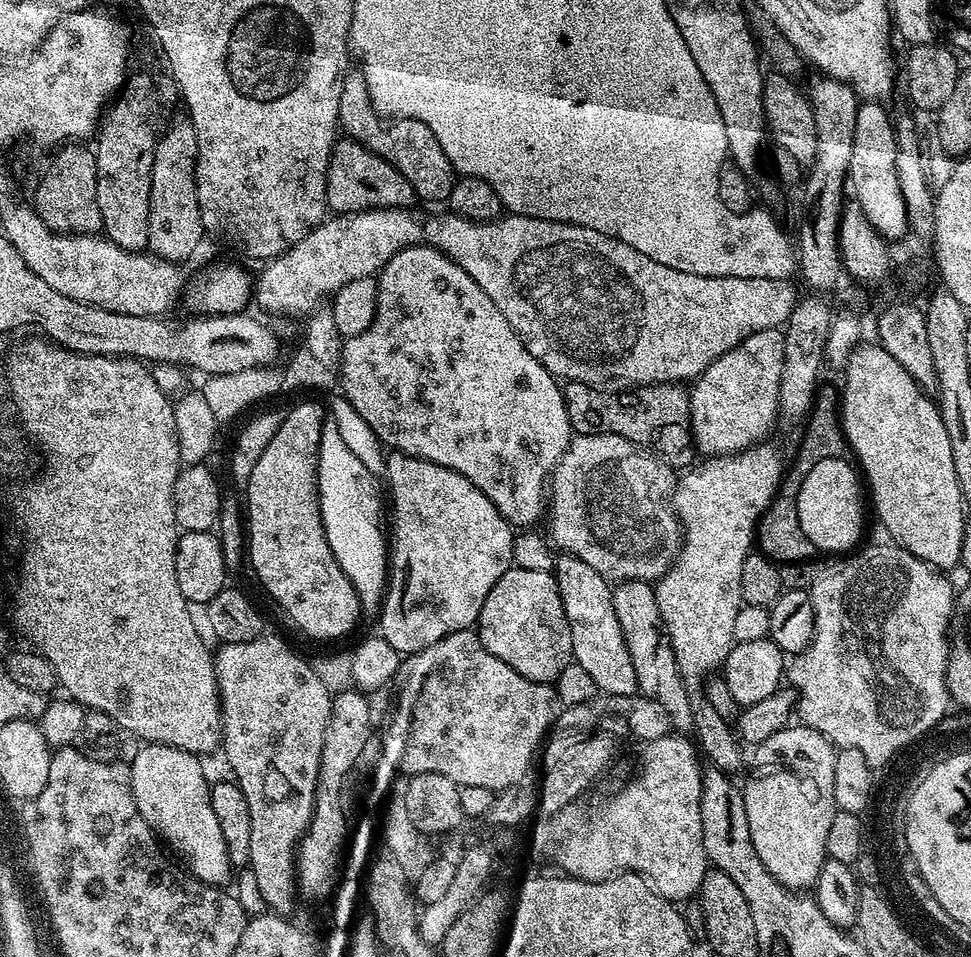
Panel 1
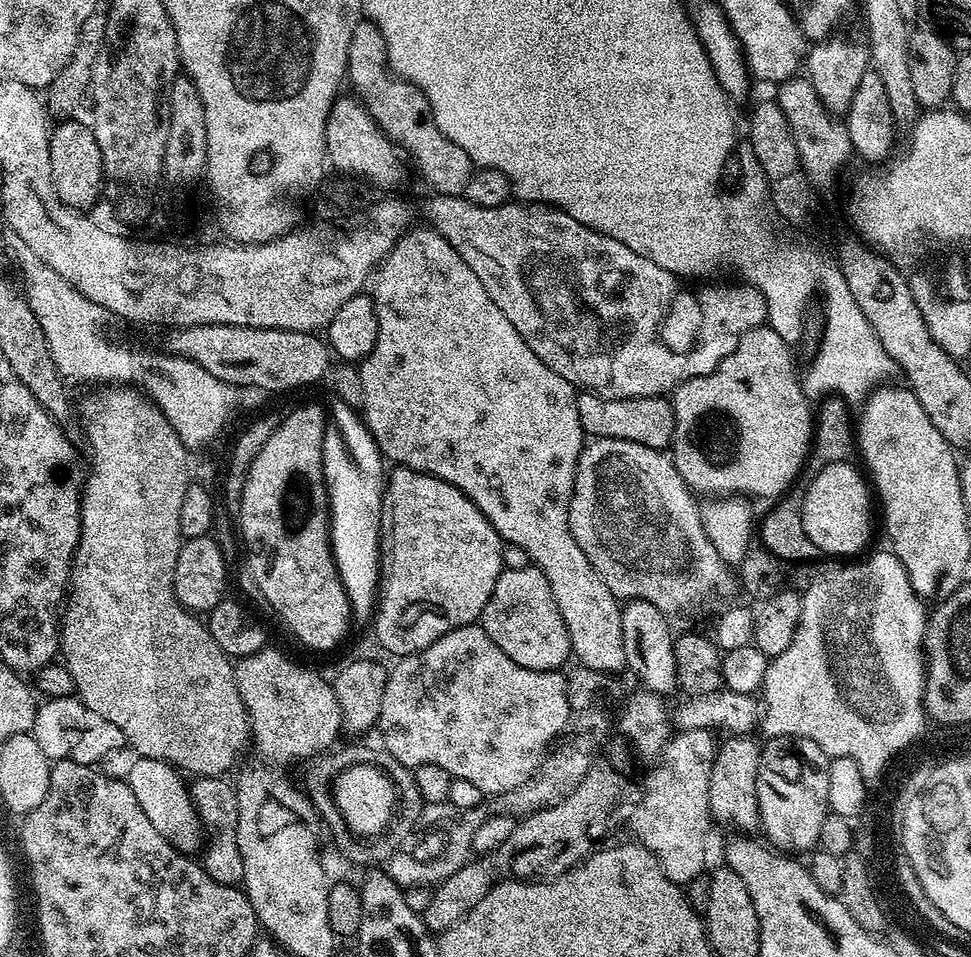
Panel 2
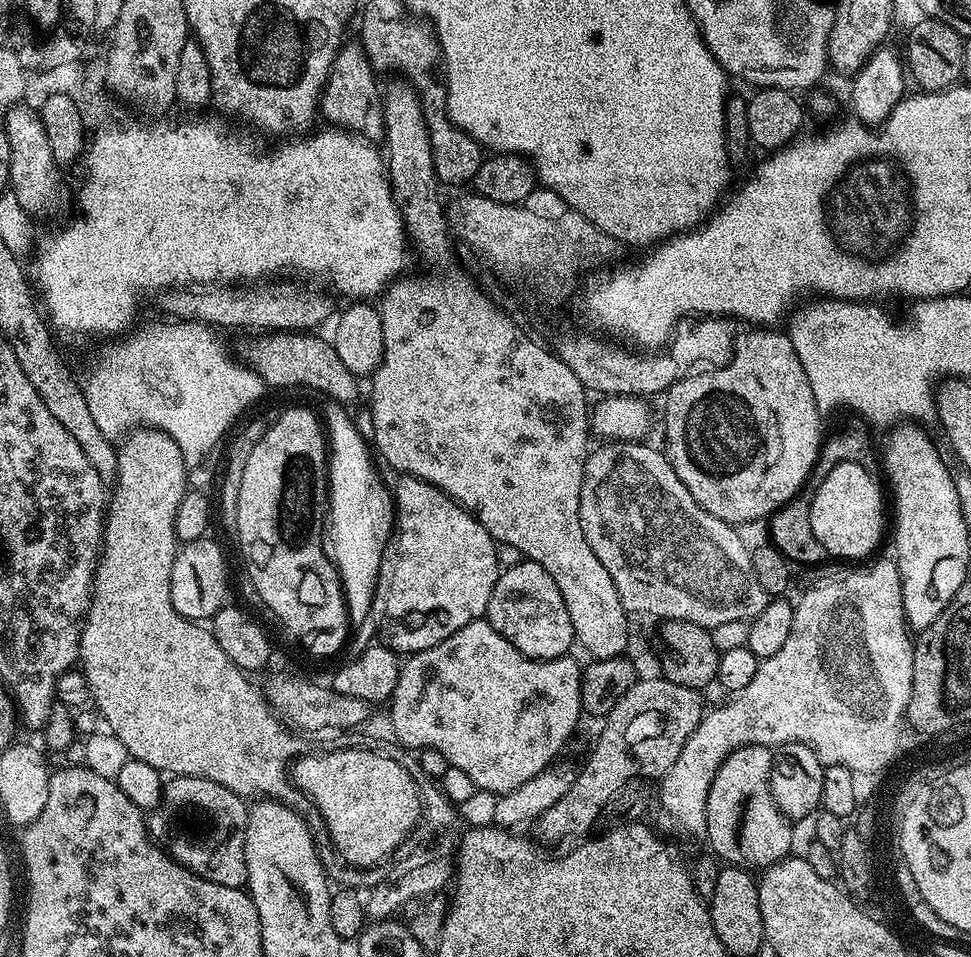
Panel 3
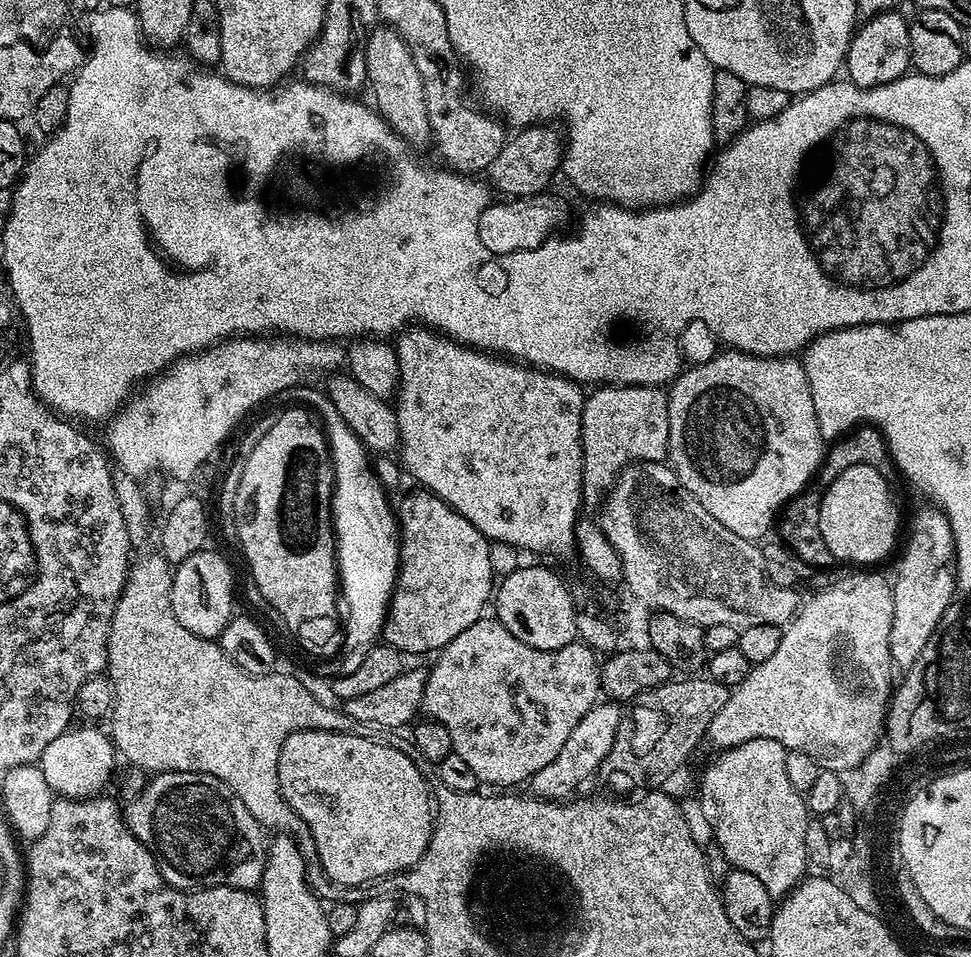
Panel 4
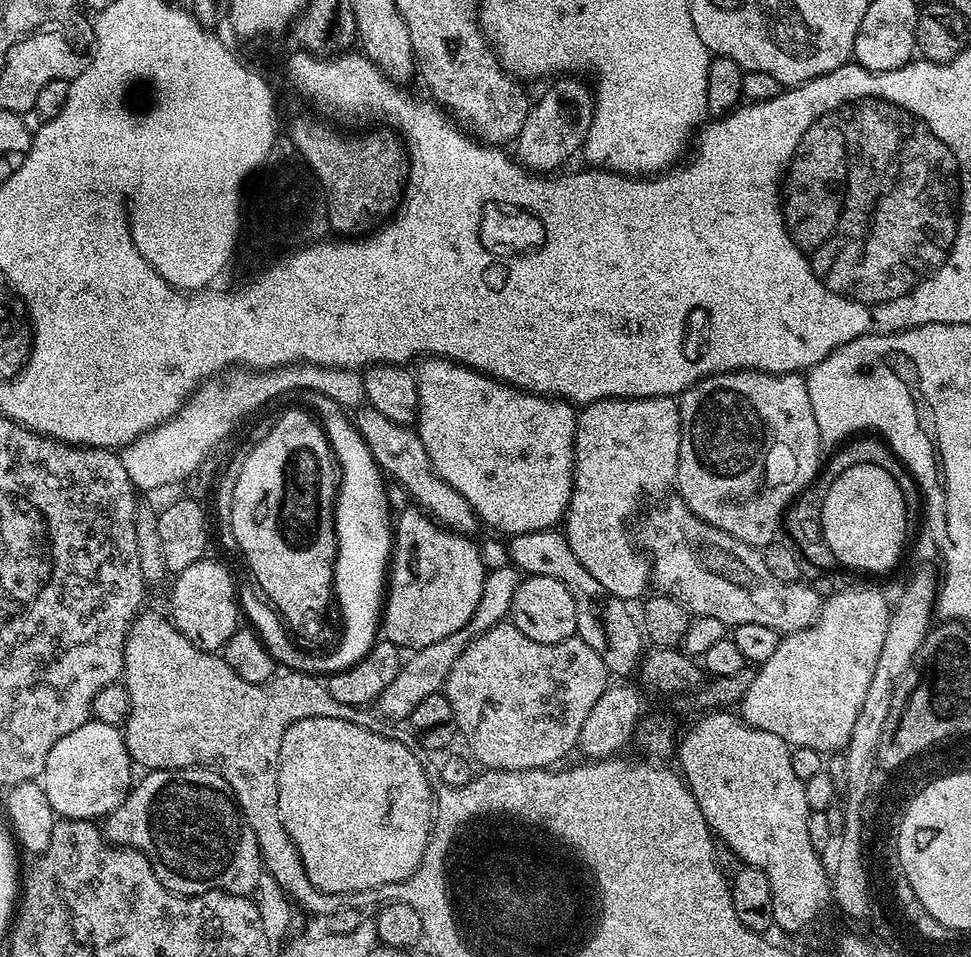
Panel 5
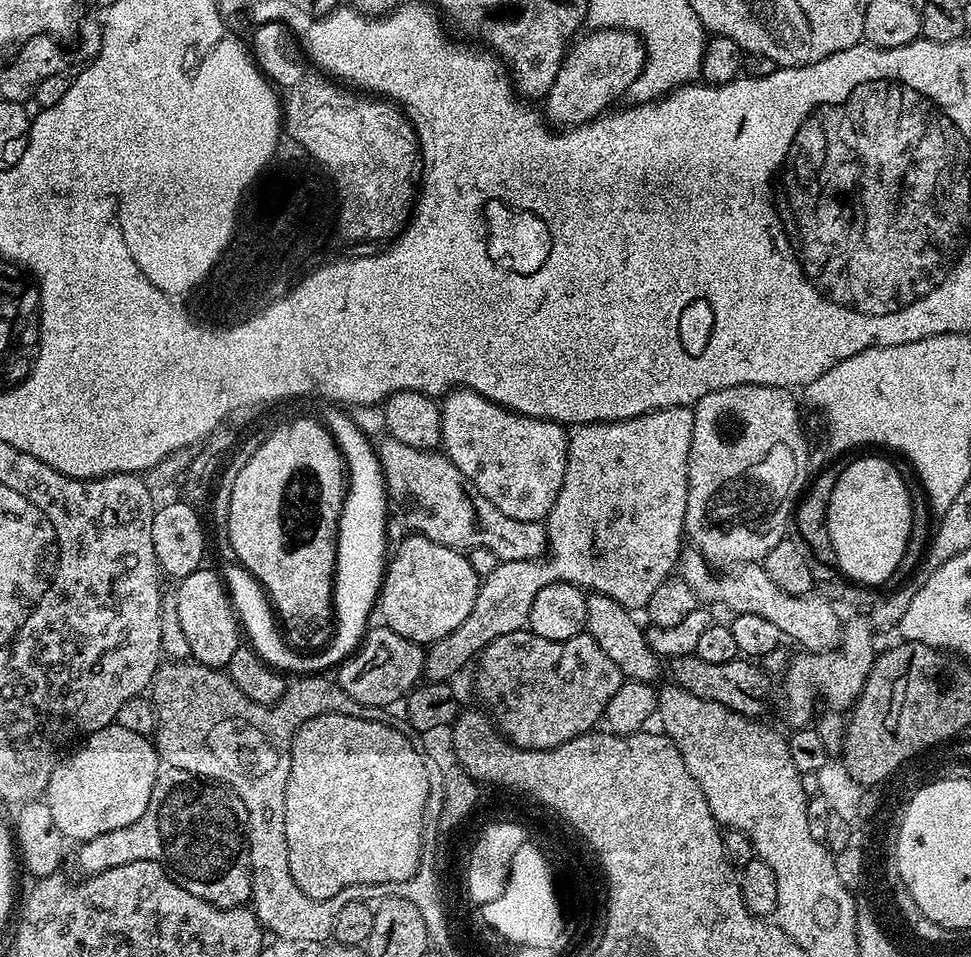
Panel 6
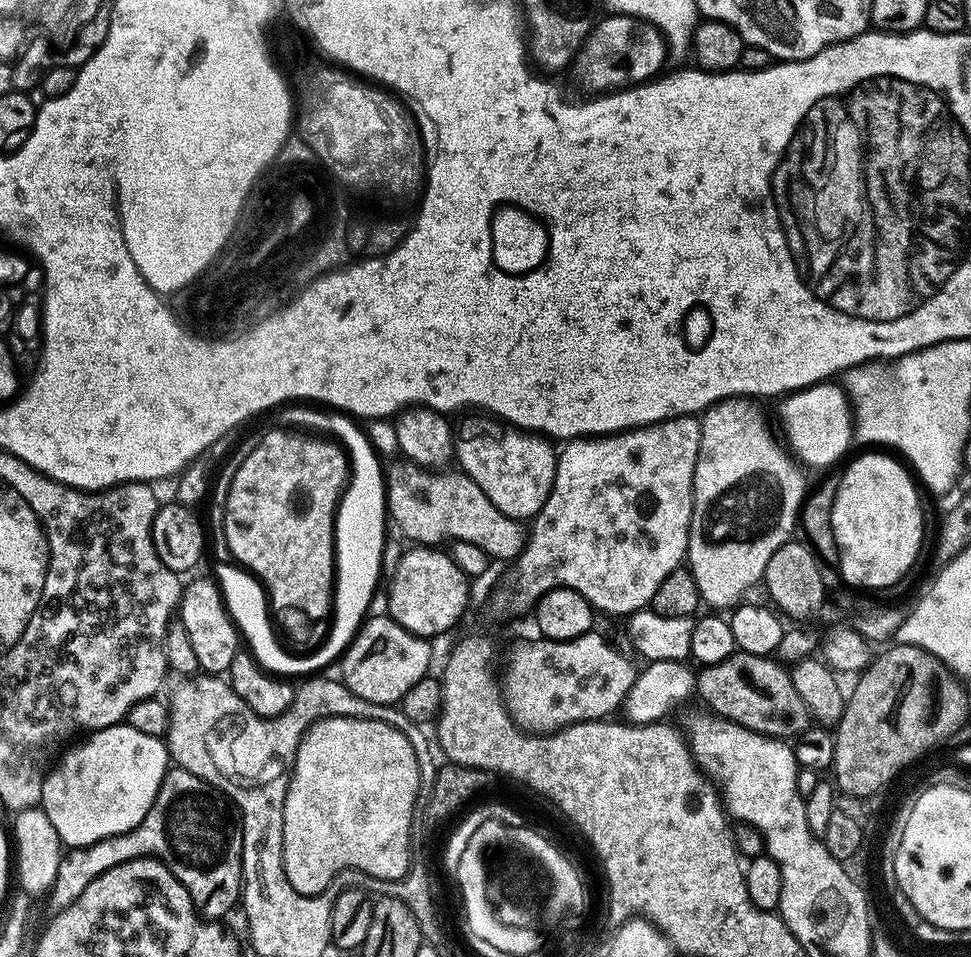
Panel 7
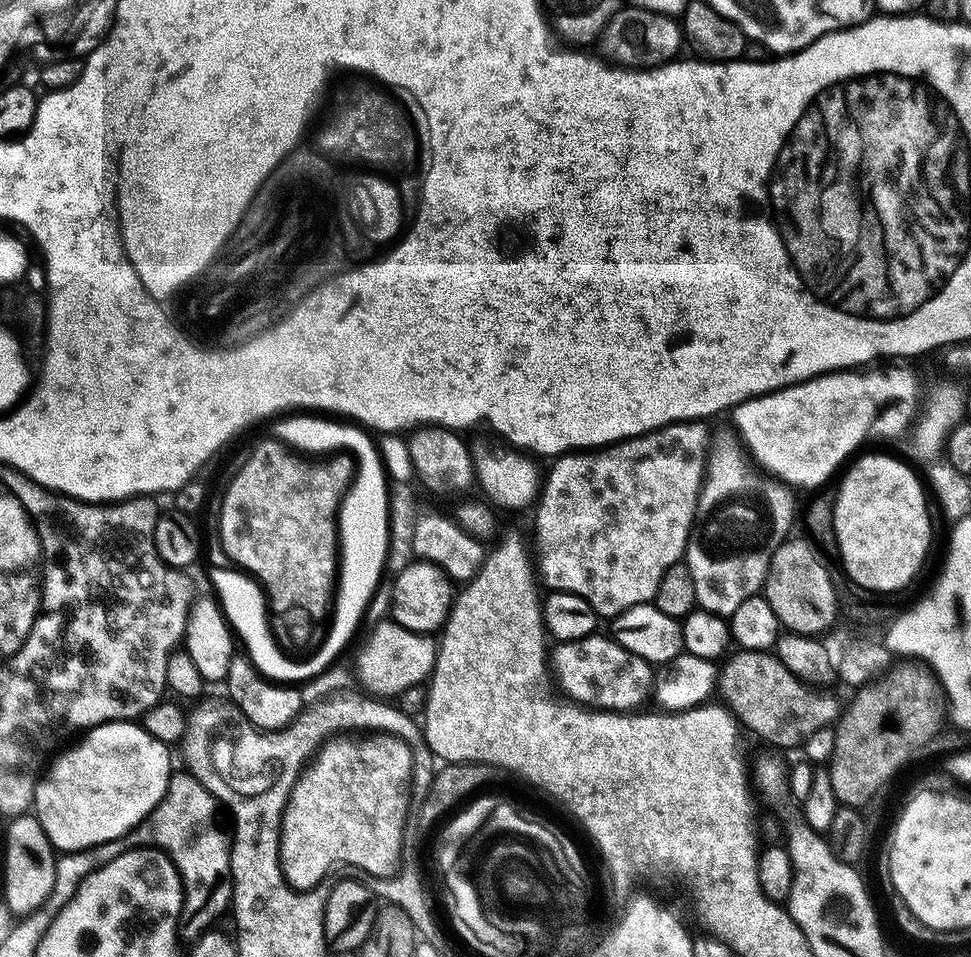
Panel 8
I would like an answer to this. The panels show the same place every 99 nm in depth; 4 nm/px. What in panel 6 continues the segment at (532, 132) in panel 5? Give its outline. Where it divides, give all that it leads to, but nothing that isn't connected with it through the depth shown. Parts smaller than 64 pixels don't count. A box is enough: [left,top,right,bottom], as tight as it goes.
[542,28,644,130]

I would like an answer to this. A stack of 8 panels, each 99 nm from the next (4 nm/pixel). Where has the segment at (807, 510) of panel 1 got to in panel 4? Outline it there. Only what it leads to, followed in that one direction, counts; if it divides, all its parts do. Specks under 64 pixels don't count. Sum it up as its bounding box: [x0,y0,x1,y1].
[820,464,900,566]

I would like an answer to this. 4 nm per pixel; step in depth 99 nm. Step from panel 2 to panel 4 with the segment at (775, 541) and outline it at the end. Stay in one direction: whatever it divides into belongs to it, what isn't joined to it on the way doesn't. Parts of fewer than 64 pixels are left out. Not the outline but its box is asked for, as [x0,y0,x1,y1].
[778,426,894,568]

